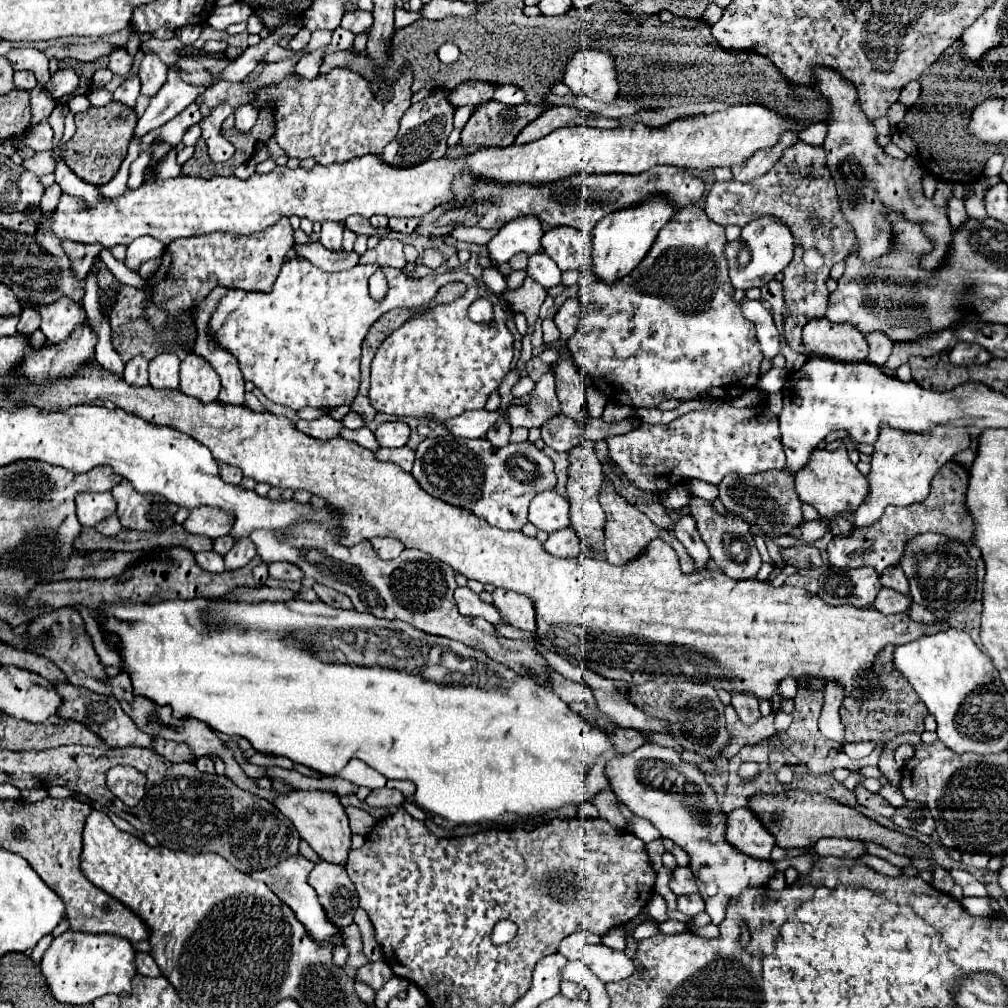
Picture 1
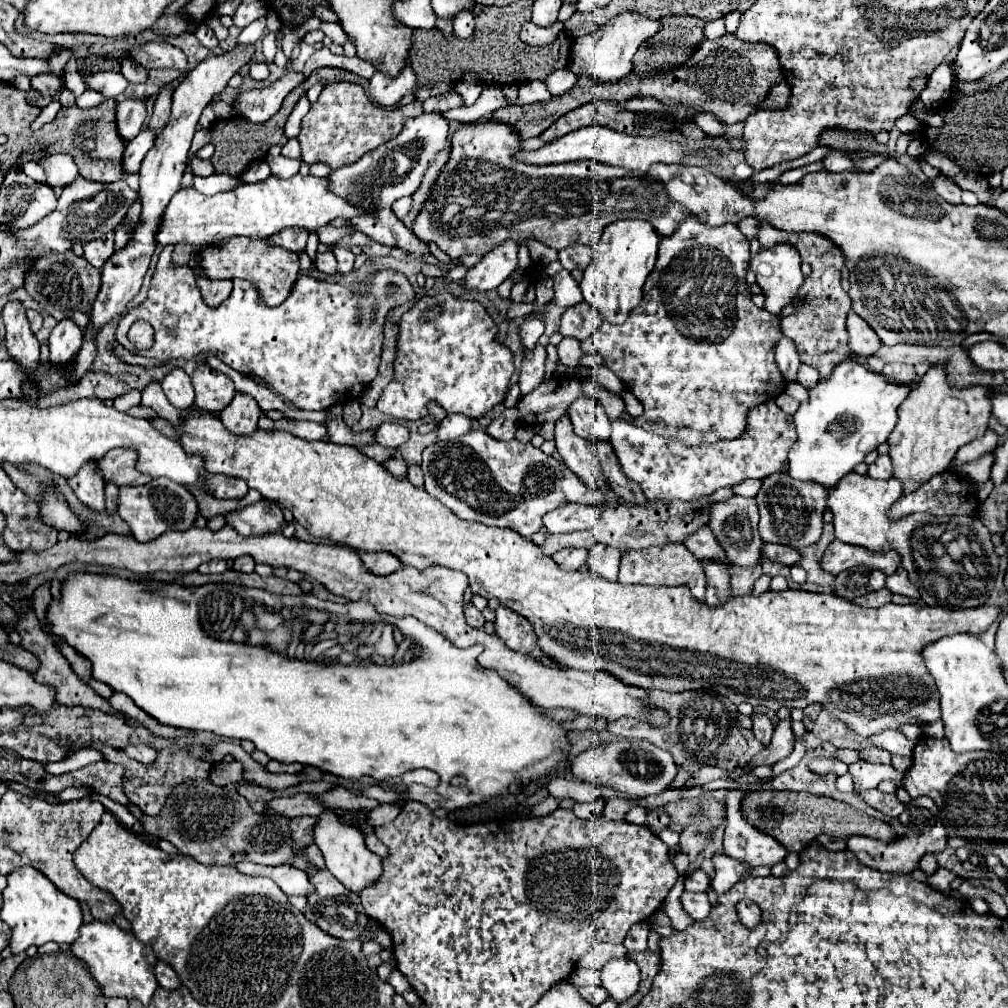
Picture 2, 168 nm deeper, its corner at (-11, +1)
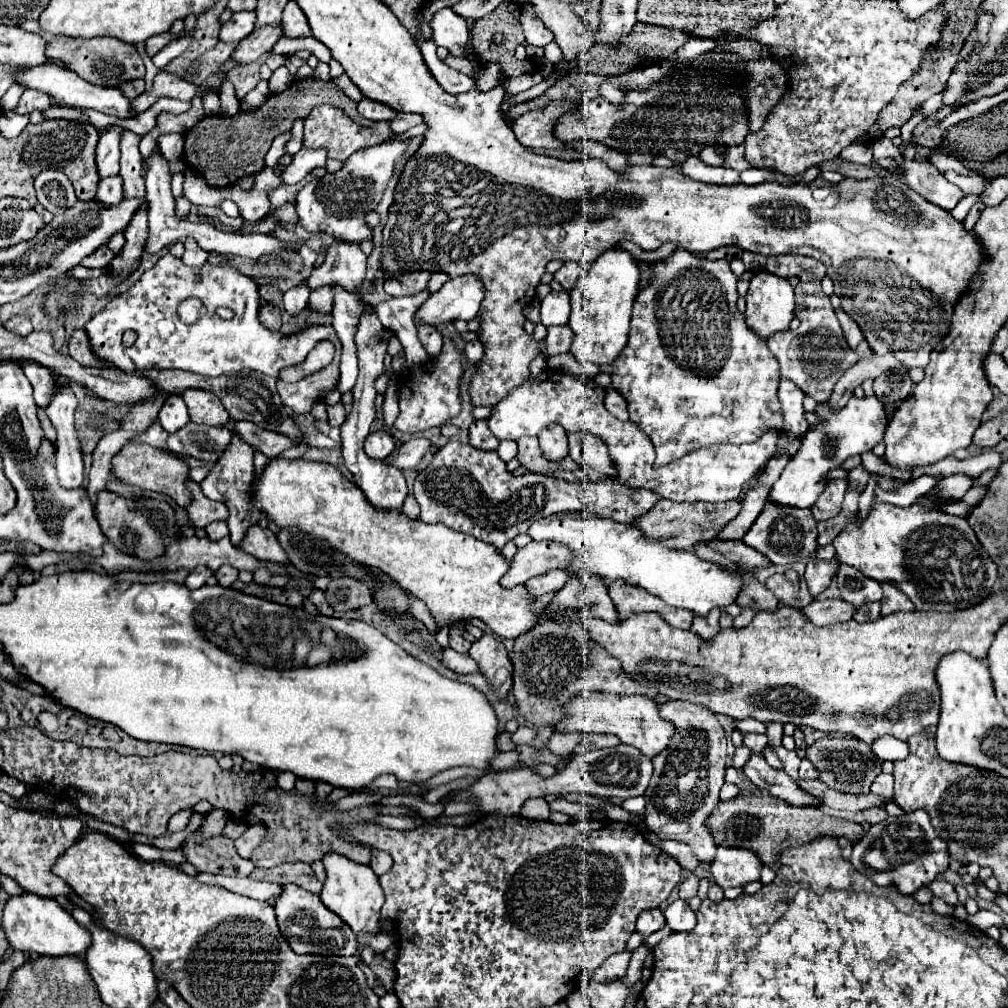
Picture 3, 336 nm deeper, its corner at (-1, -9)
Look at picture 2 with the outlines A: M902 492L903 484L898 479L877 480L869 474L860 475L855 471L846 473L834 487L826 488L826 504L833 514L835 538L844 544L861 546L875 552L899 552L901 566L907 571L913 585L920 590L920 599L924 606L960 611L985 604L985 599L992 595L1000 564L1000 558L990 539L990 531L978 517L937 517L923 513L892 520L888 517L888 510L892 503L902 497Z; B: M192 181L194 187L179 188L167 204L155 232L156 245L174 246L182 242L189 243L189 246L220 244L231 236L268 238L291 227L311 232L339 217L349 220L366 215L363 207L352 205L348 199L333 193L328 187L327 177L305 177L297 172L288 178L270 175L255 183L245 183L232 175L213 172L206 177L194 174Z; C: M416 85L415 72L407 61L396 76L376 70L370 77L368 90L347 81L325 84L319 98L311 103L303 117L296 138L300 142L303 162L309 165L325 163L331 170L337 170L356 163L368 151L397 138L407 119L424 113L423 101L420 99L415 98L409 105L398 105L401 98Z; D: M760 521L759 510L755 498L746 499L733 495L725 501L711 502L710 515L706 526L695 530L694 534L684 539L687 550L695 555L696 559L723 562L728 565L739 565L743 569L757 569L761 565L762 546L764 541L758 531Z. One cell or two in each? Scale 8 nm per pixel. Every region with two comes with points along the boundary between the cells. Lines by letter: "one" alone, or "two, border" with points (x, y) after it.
A: one
B: two, border (242, 182), (209, 195), (193, 188)
C: two, border (367, 90), (367, 94), (379, 105), (388, 107), (398, 105)
D: two, border (706, 526), (710, 528), (712, 534), (717, 539), (718, 545), (722, 549), (728, 563)

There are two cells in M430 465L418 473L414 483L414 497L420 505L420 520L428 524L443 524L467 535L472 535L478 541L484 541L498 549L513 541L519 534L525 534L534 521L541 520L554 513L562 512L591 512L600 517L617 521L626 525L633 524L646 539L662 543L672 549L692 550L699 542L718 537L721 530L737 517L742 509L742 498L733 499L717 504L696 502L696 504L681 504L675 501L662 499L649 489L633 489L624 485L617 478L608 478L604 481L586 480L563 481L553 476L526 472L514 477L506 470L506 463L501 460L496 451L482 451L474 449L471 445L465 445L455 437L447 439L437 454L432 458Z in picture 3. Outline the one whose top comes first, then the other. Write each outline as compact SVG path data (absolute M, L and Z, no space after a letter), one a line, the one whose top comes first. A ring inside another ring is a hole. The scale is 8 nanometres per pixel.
M455 437L447 439L437 454L432 458L430 465L418 473L414 483L414 497L420 505L420 520L428 524L443 524L467 535L472 535L478 541L484 541L498 549L513 541L519 534L525 534L534 521L541 520L554 513L562 512L591 512L600 517L630 525L639 517L649 512L662 497L649 489L633 489L624 485L617 478L608 478L604 481L586 480L563 481L553 476L526 472L514 477L506 470L506 463L501 460L496 451L482 451L465 445Z
M742 498L733 499L717 504L696 502L696 504L681 504L675 501L662 499L649 512L632 523L646 539L662 543L672 549L692 550L699 542L718 537L721 530L737 517L742 509Z

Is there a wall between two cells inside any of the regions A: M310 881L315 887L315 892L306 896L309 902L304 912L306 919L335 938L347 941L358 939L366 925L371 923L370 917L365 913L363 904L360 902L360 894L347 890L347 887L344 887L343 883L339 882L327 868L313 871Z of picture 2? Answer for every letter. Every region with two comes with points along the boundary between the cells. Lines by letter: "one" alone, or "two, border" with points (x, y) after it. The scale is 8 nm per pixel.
A: one

